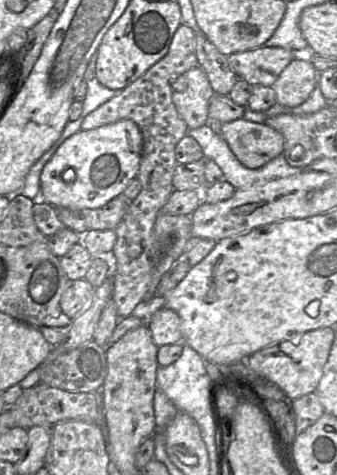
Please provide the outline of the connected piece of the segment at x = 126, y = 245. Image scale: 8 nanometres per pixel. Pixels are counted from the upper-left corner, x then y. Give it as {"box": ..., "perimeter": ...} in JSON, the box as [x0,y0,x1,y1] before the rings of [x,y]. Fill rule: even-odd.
{"box":[81,23,199,318],"perimeter":[[[182,23],[174,34],[168,53],[118,95],[89,113],[81,124],[81,130],[91,130],[130,119],[138,125],[143,136],[143,149],[137,175],[141,183],[141,191],[130,203],[115,228],[116,242],[112,249],[115,257],[112,300],[120,318],[136,314],[141,310],[141,303],[145,301],[148,286],[152,281],[149,251],[154,244],[154,224],[162,207],[174,191],[172,178],[178,164],[175,148],[189,131],[173,102],[172,83],[180,75],[199,65],[195,38],[196,33]]]}

